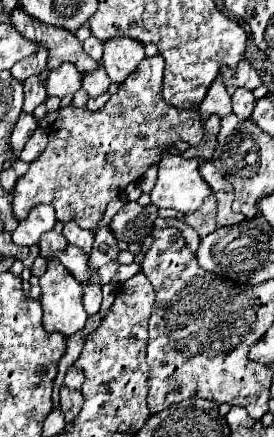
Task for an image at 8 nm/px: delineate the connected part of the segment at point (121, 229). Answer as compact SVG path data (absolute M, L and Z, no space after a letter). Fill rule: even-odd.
M136 201L126 203L110 221L110 231L118 241L124 243L142 243L154 229L156 215L154 205L138 205Z

